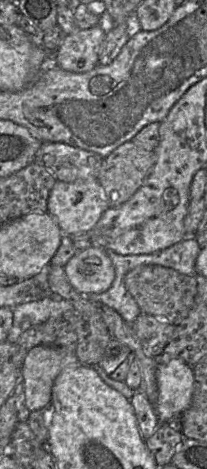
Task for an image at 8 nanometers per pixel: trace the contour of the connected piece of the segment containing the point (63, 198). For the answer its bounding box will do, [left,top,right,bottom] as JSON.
[47,179,109,235]

